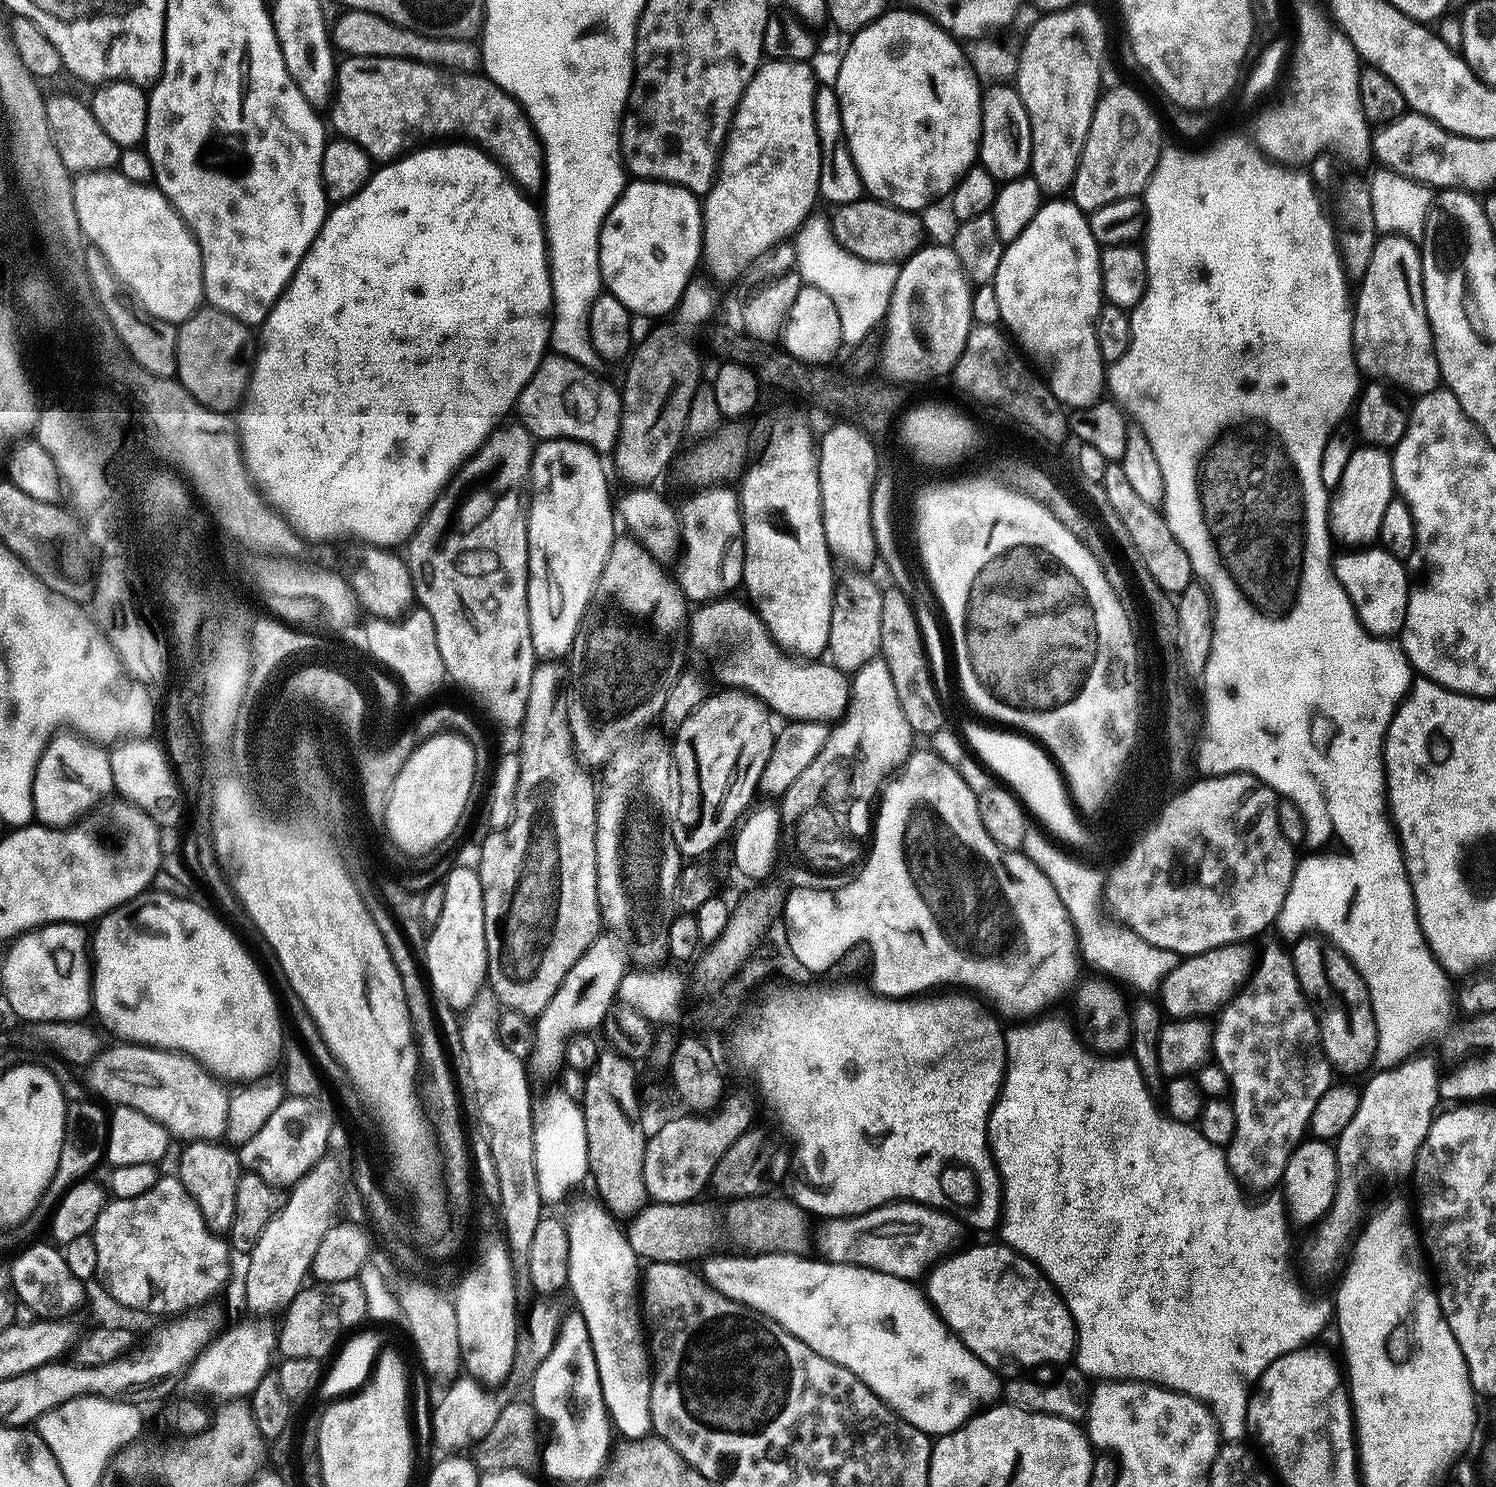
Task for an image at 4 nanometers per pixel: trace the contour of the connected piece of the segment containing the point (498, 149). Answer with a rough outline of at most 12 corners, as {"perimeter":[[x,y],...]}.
{"perimeter":[[339,61],[337,137],[376,162],[467,138],[544,187],[528,115],[476,72]]}

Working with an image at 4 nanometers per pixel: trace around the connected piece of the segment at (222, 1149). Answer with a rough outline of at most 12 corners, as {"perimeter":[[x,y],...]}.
{"perimeter":[[193,1140],[178,1179],[206,1226],[226,1234],[242,1175],[235,1147]]}

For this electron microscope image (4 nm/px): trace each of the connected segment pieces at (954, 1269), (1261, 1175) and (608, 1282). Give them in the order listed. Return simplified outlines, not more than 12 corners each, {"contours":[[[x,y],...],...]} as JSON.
{"contours":[[[1003,1242],[953,1251],[928,1303],[978,1357],[1067,1365],[1076,1324]],[[1289,949],[1219,1009],[1228,1165],[1283,1181],[1334,1084]],[[599,1203],[567,1217],[570,1270],[604,1404],[652,1432],[638,1257]]]}

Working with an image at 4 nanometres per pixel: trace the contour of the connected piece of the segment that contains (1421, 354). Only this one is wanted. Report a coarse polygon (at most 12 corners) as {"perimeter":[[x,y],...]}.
{"perimeter":[[1381,235],[1359,282],[1365,377],[1441,387],[1419,247]]}

